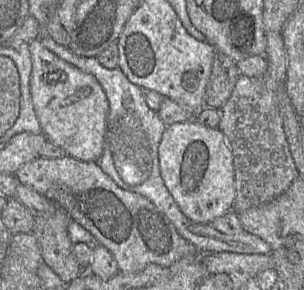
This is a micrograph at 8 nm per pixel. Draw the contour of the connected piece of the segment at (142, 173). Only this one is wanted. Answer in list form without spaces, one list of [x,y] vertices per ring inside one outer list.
[[[42,33],[42,45],[83,72],[92,74],[101,84],[109,101],[103,152],[98,160],[101,169],[121,188],[143,195],[153,202],[173,223],[177,232],[197,247],[201,253],[233,252],[239,254],[269,254],[271,247],[265,240],[245,230],[227,235],[219,232],[211,224],[196,223],[187,218],[168,191],[161,177],[158,148],[167,126],[158,112],[147,105],[140,86],[129,81],[117,67],[108,69],[97,58],[87,58],[74,54],[68,47],[56,43],[50,36]]]

